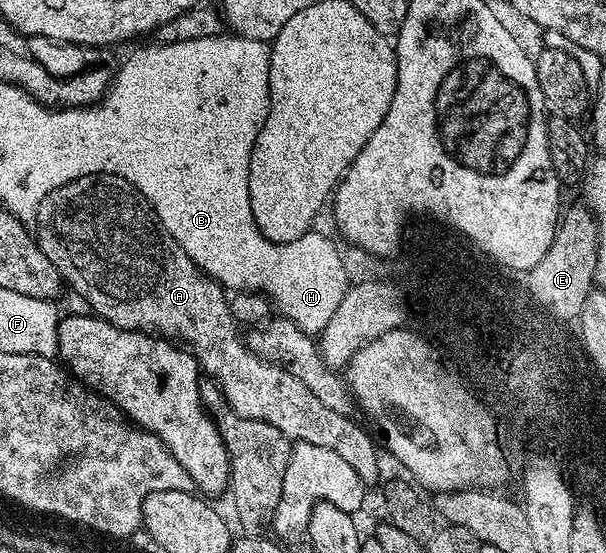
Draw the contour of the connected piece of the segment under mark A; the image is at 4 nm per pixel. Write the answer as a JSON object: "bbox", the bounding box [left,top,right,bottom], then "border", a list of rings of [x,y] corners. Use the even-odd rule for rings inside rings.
{"bbox":[36,174,378,485],"border":[[[95,174],[89,177],[88,183],[65,184],[41,200],[36,219],[38,248],[48,254],[48,262],[60,270],[65,283],[74,287],[75,294],[86,300],[90,307],[87,309],[93,315],[115,324],[117,328],[148,332],[171,342],[181,342],[194,353],[199,369],[218,384],[228,408],[235,415],[268,422],[291,442],[303,440],[336,450],[336,454],[340,454],[340,458],[344,458],[356,470],[356,474],[360,474],[363,484],[373,485],[373,480],[378,476],[378,452],[369,434],[357,424],[357,419],[336,414],[336,410],[324,406],[324,402],[320,402],[320,398],[316,398],[316,394],[312,394],[304,382],[288,374],[288,370],[261,360],[246,345],[240,332],[238,336],[240,328],[230,312],[230,300],[222,285],[211,280],[194,265],[188,254],[184,254],[172,234],[162,229],[150,201],[127,180],[119,176]]]}

